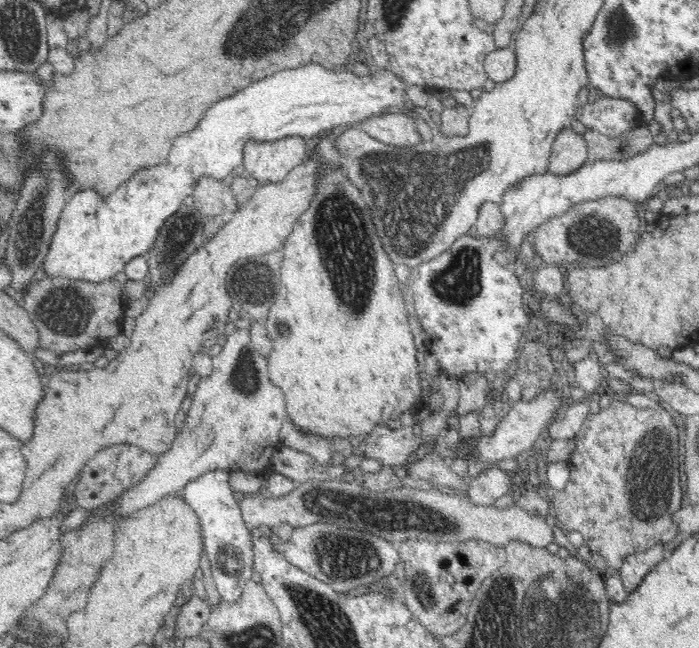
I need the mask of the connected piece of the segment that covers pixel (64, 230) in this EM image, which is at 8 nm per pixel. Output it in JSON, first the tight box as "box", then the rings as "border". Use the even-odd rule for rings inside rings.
{"box":[43,63,412,282],"border":[[[312,63],[302,64],[302,68],[296,70],[286,70],[268,76],[266,80],[256,82],[252,88],[246,88],[230,98],[216,102],[206,110],[190,132],[179,136],[166,162],[152,168],[140,169],[132,178],[130,186],[118,188],[100,202],[94,202],[94,190],[78,192],[68,200],[52,237],[48,254],[43,260],[45,277],[60,276],[70,280],[102,282],[116,276],[132,258],[144,254],[152,246],[166,220],[181,208],[184,198],[193,193],[203,174],[209,174],[218,181],[228,182],[240,171],[244,148],[248,141],[274,142],[286,136],[306,139],[315,137],[320,132],[338,132],[370,117],[382,116],[398,106],[402,112],[410,113],[412,108],[406,97],[407,85],[406,81],[400,79],[400,76],[389,68],[358,76],[349,66],[331,71],[320,64]]]}

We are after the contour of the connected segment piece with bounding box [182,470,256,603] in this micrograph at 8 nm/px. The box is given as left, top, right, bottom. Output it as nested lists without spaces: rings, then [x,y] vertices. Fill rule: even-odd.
[[[223,470],[204,472],[190,480],[182,489],[185,501],[200,519],[204,548],[211,564],[212,578],[222,599],[234,603],[242,596],[248,580],[256,578],[253,568],[253,542],[241,508],[229,483],[229,473]]]

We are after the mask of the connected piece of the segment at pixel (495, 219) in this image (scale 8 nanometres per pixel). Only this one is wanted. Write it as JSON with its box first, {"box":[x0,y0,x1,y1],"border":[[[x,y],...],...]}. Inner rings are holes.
{"box":[475,202,520,264],"border":[[[494,202],[484,203],[480,205],[480,214],[478,214],[477,222],[475,224],[477,234],[486,237],[486,239],[498,239],[501,251],[506,252],[509,257],[509,262],[513,264],[517,253],[520,252],[509,246],[505,241],[505,236],[501,229],[504,228],[504,215],[499,204]]]}

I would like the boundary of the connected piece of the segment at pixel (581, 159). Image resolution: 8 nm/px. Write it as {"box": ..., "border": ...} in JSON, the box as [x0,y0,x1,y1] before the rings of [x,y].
{"box":[548,127,588,176],"border":[[[572,127],[562,129],[554,139],[548,172],[566,176],[576,172],[588,159],[587,142]]]}

